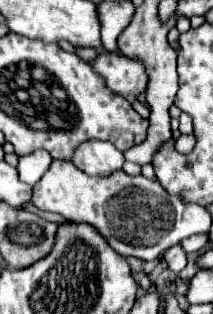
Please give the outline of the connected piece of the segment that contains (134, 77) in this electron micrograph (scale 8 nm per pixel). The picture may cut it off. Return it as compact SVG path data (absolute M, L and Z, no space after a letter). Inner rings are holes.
M104 51L96 55L94 61L90 61L90 67L96 75L104 79L110 91L126 99L136 99L140 97L140 93L146 91L148 75L144 71L144 65L134 59L126 59L124 55Z

